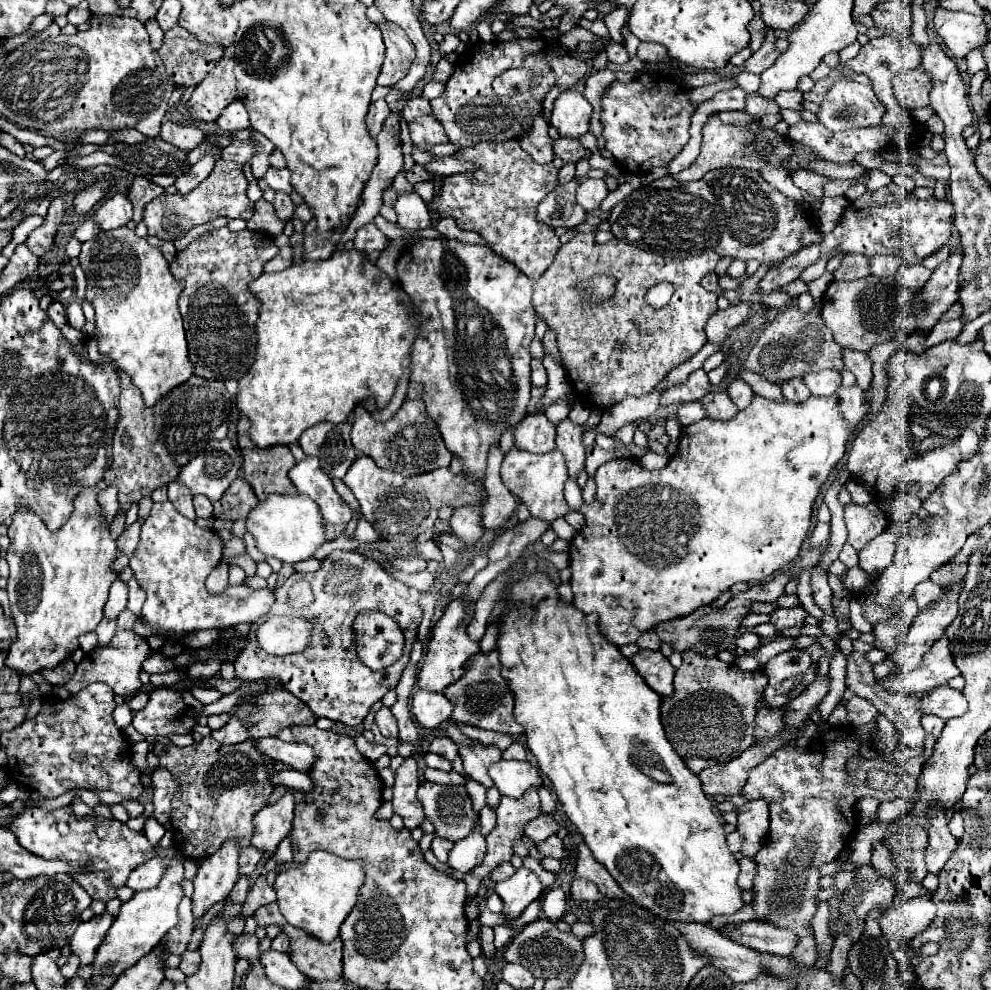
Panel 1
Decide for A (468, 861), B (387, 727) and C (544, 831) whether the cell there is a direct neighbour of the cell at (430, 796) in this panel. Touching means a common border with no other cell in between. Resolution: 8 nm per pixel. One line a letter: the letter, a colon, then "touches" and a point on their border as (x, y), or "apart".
A: touches (467, 834)
B: apart
C: apart

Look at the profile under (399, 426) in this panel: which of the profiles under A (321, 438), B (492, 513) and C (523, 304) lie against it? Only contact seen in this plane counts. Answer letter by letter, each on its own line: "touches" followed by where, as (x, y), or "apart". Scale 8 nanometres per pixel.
A: touches (352, 441)
B: apart
C: touches (434, 422)

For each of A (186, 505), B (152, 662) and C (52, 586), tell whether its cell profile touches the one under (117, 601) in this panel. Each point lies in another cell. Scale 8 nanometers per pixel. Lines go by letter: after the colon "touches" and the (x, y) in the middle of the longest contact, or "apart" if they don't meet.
A: apart
B: apart
C: touches (107, 596)

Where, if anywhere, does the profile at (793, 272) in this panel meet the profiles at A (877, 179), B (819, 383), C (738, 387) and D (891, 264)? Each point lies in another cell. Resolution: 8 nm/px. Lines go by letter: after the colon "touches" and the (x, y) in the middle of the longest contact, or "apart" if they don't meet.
A: touches (880, 188)
B: apart
C: apart
D: touches (888, 254)

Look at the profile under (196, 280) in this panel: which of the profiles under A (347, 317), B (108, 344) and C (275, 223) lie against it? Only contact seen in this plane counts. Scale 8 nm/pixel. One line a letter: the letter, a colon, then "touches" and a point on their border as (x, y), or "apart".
A: touches (255, 324)
B: touches (181, 316)
C: touches (260, 232)

